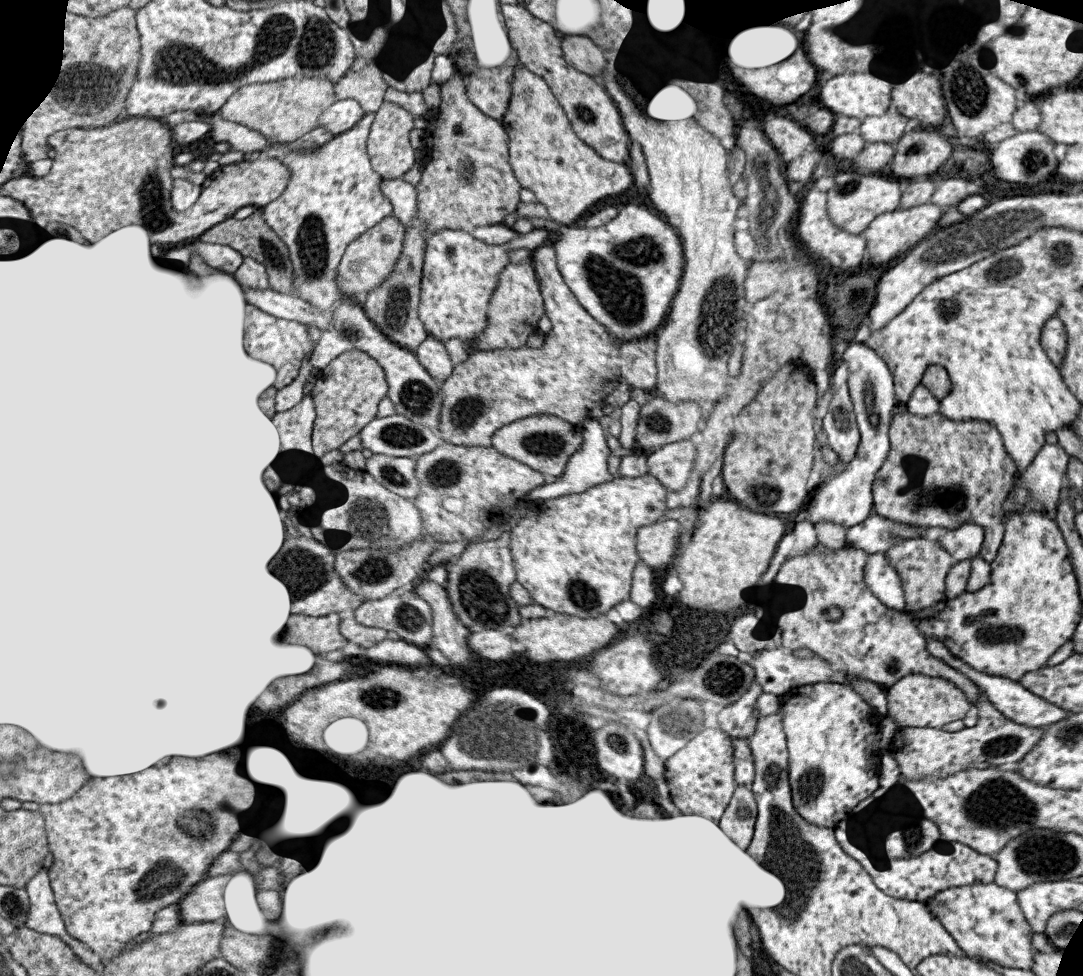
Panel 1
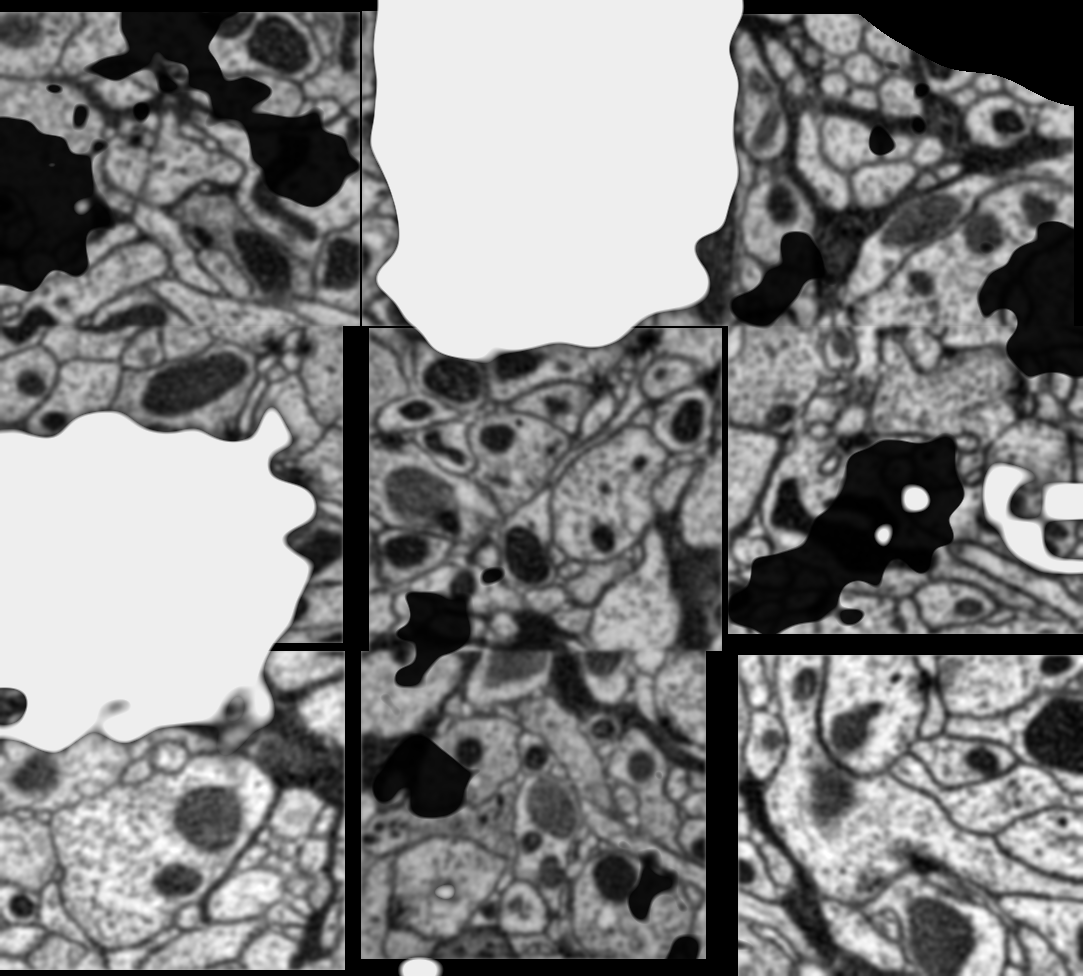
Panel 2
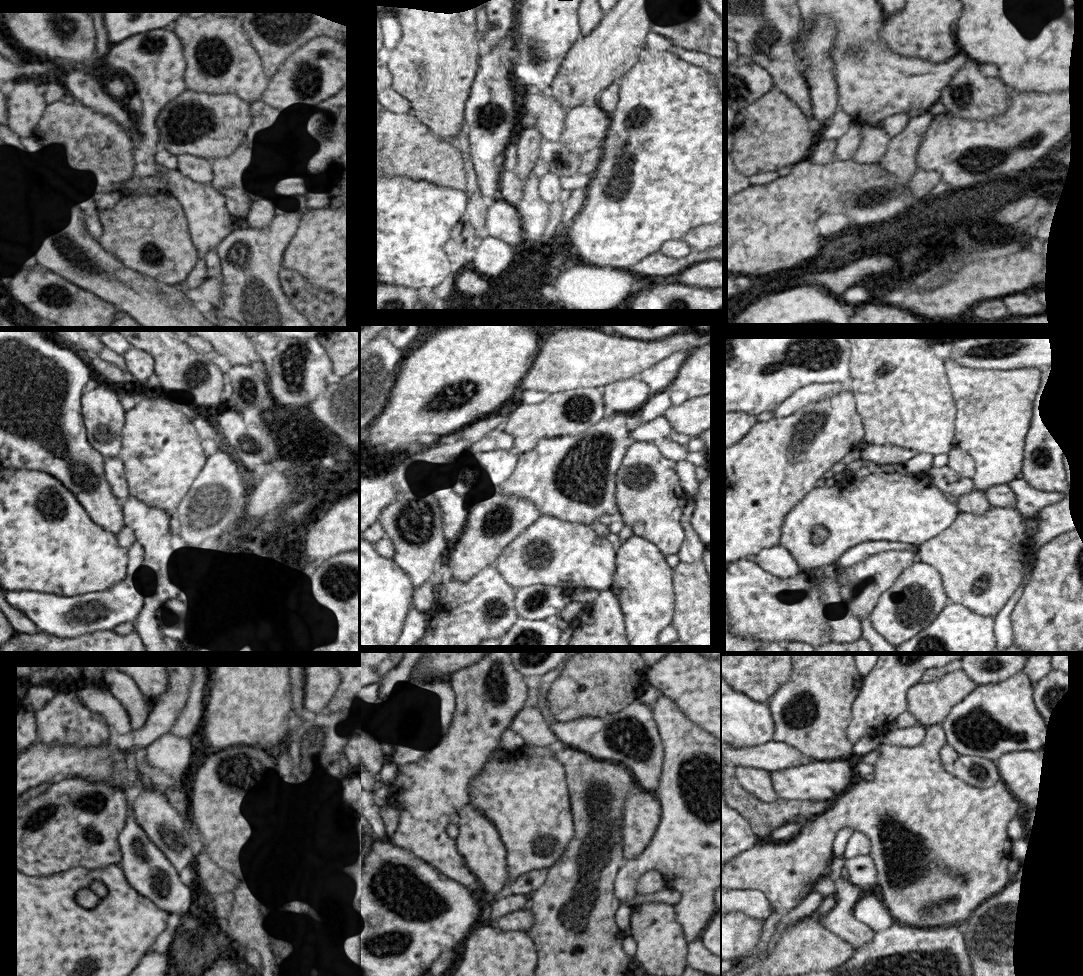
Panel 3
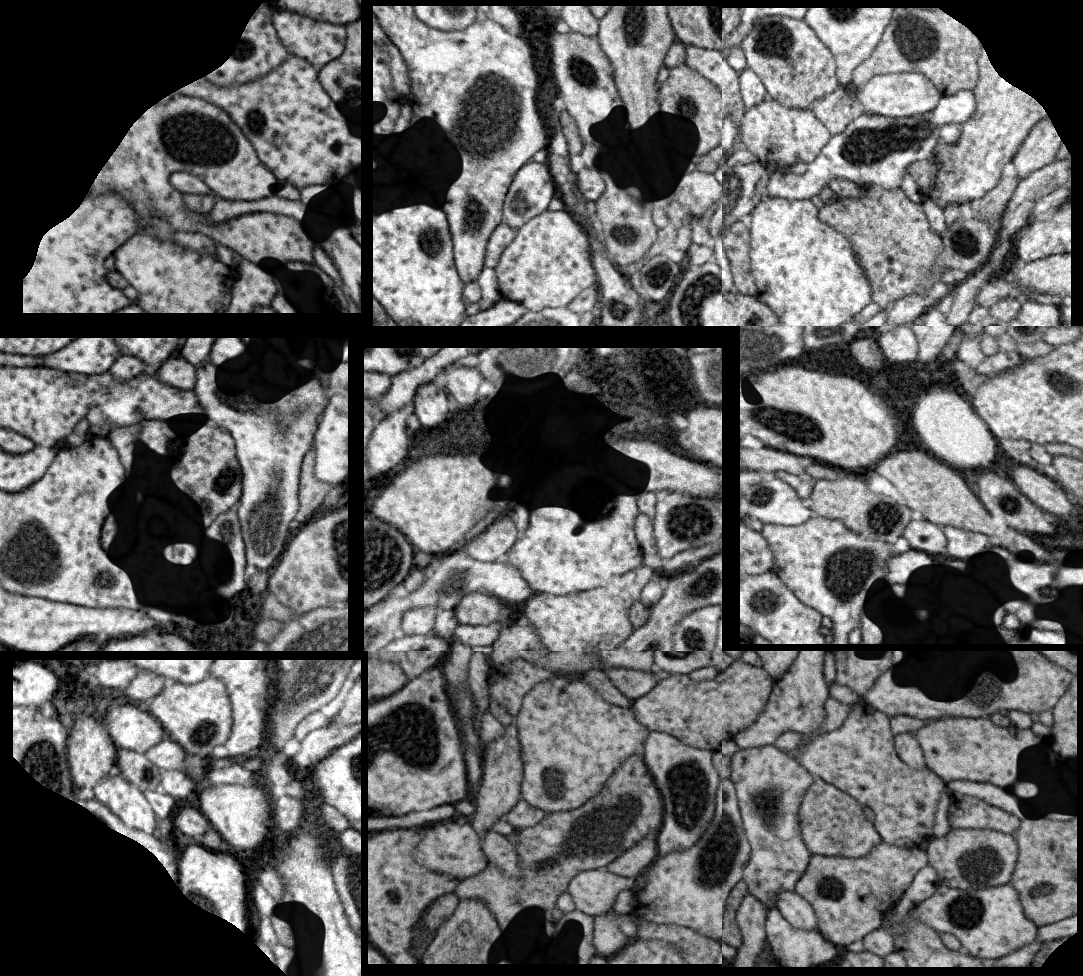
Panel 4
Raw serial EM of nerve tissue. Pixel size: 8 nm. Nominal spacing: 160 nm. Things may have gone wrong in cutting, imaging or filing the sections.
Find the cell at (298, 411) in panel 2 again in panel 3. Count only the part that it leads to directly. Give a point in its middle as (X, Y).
(643, 582)

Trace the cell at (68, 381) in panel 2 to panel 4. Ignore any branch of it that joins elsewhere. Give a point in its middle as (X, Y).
(966, 812)

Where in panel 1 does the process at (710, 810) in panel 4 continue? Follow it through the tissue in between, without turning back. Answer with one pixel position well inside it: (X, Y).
(416, 395)

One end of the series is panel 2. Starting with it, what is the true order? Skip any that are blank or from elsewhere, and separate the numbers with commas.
2, 1, 3, 4

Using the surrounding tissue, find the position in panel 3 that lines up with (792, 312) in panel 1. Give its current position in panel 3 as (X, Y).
(249, 939)

